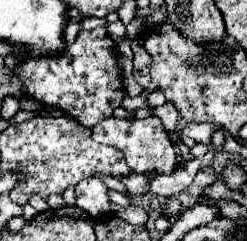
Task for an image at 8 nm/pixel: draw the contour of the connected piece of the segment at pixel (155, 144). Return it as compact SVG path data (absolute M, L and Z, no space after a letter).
M149 115L145 119L117 119L117 117L103 119L101 123L97 123L93 127L93 139L97 143L111 145L111 147L123 151L125 161L127 161L127 165L133 173L157 171L157 173L169 175L169 173L175 171L177 159L175 159L173 143L171 143L169 133L165 131L161 119L155 117L155 115Z

